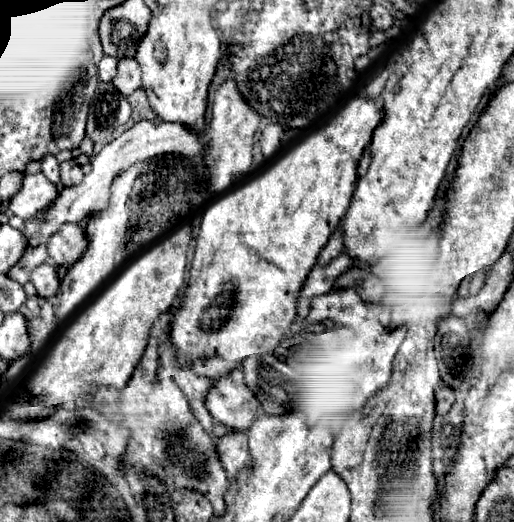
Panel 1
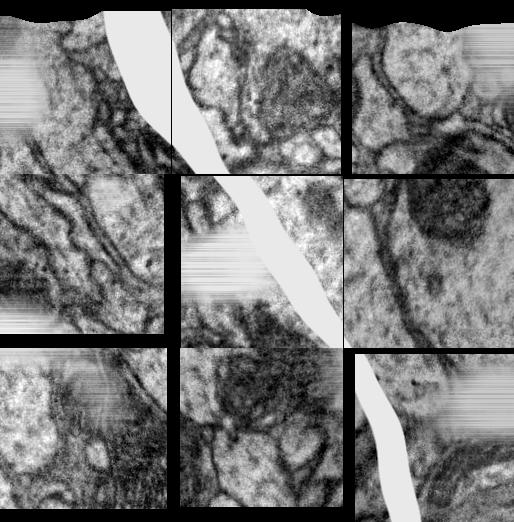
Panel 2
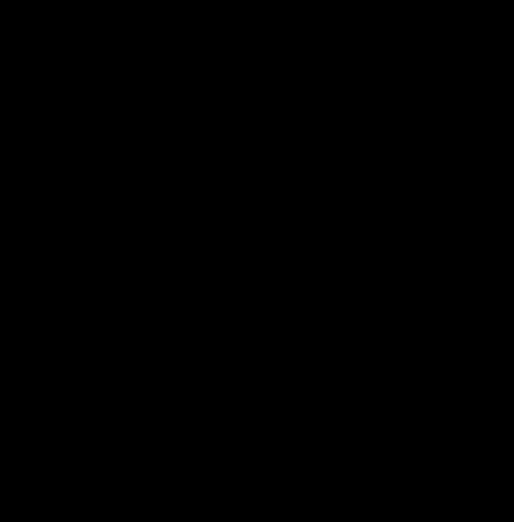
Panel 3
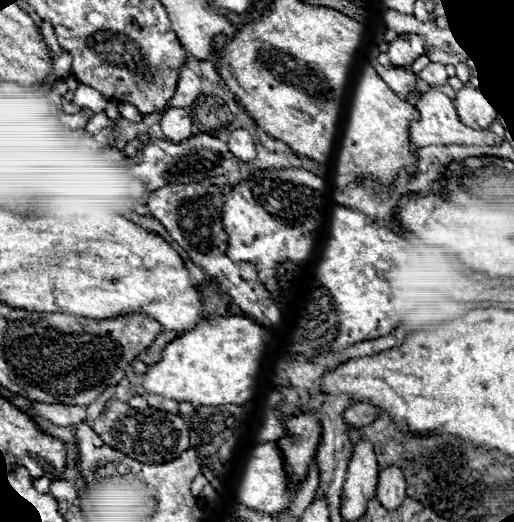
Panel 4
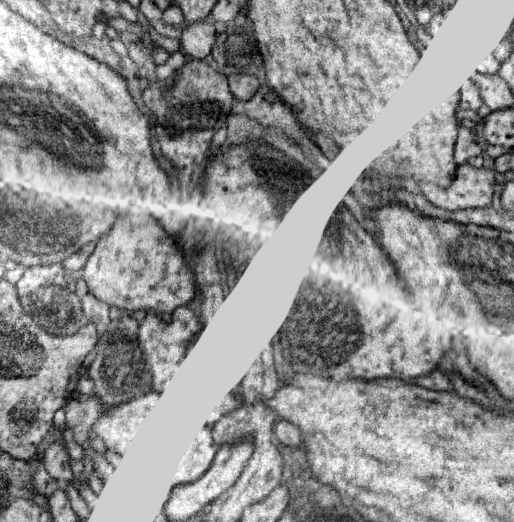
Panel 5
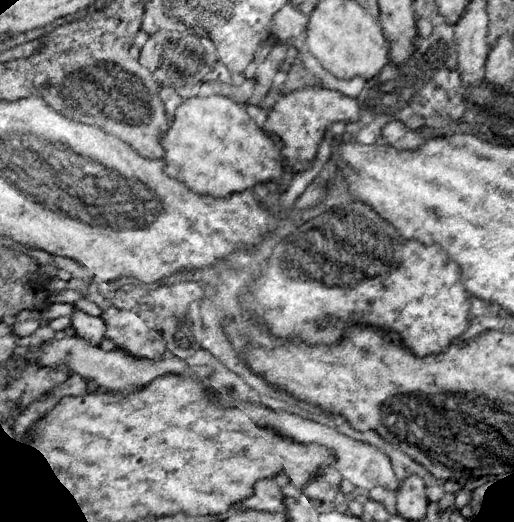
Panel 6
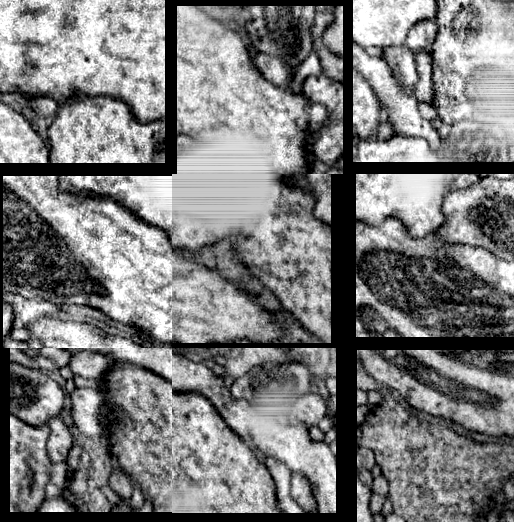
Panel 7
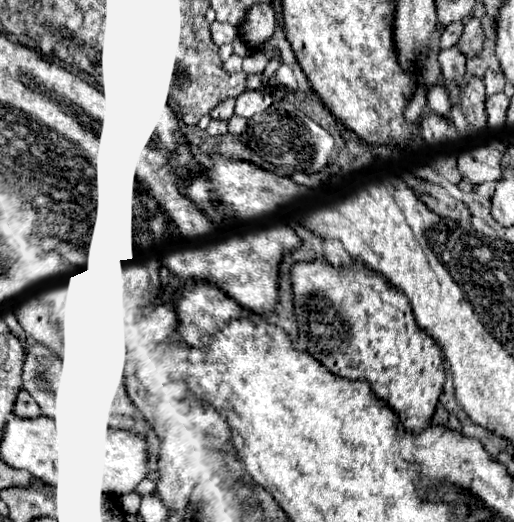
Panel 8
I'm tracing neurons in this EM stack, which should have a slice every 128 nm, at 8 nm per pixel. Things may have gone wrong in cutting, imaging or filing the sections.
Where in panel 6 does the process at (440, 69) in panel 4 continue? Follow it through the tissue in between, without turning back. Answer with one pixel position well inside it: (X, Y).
(378, 510)

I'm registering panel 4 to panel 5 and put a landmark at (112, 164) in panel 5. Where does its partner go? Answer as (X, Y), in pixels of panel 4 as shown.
(149, 275)

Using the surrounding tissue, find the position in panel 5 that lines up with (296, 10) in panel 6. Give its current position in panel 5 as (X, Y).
(66, 409)

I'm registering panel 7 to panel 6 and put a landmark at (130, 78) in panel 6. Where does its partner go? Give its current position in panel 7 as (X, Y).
(490, 196)

